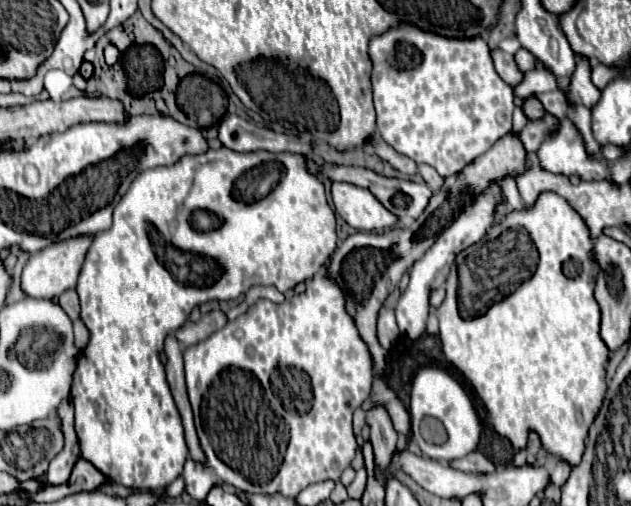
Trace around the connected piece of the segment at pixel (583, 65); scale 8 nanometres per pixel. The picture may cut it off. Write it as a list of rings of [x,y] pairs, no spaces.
[[[584,55],[576,57],[576,69],[566,93],[572,105],[586,105],[588,109],[592,109],[600,101],[600,89],[590,79],[590,63]]]

